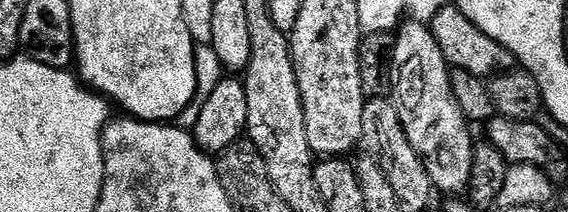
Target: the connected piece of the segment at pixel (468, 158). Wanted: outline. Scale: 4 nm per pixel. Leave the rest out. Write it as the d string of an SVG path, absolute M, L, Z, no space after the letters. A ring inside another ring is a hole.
M402 21L395 37L391 42L391 101L399 112L403 132L427 168L434 191L442 190L445 194L468 191L475 137L459 108L459 100L455 100L449 79L451 67L424 21Z

